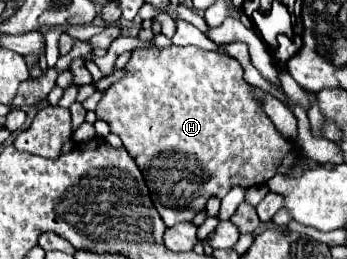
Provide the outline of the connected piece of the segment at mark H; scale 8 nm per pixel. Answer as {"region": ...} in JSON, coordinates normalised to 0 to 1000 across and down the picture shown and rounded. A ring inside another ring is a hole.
{"region":[[[493,170],[470,193],[389,193],[360,263],[372,286],[303,347],[274,440],[314,479],[389,610],[435,734],[435,772],[487,880],[556,849],[608,757],[643,764],[677,710],[752,718],[793,672],[821,672],[862,618],[850,556],[793,502],[746,394],[718,363],[700,263],[677,224],[568,178]]]}

